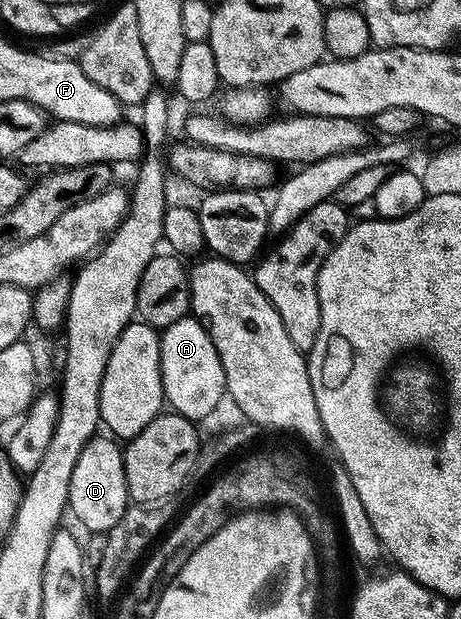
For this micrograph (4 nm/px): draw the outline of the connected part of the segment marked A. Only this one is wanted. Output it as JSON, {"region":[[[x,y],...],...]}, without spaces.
{"region":[[[184,316],[163,328],[160,338],[160,368],[165,400],[177,414],[192,422],[197,423],[213,411],[220,397],[227,394],[221,358],[218,357],[207,326],[197,316]]]}

